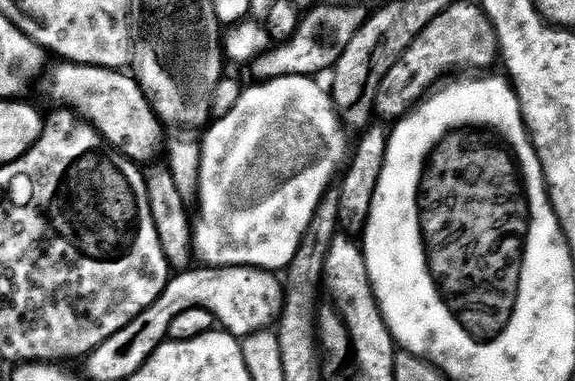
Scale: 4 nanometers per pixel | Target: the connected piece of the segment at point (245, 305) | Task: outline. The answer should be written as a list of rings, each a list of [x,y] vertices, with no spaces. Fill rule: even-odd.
[[[203,266],[200,269],[189,268],[176,273],[156,303],[139,314],[141,338],[145,338],[145,330],[149,330],[149,318],[161,318],[153,330],[163,330],[169,328],[179,312],[195,307],[208,311],[226,333],[239,340],[270,327],[280,317],[284,306],[284,285],[272,271],[250,266]],[[257,278],[265,278],[265,282],[257,282]],[[153,310],[157,310],[157,314],[153,314]]]

